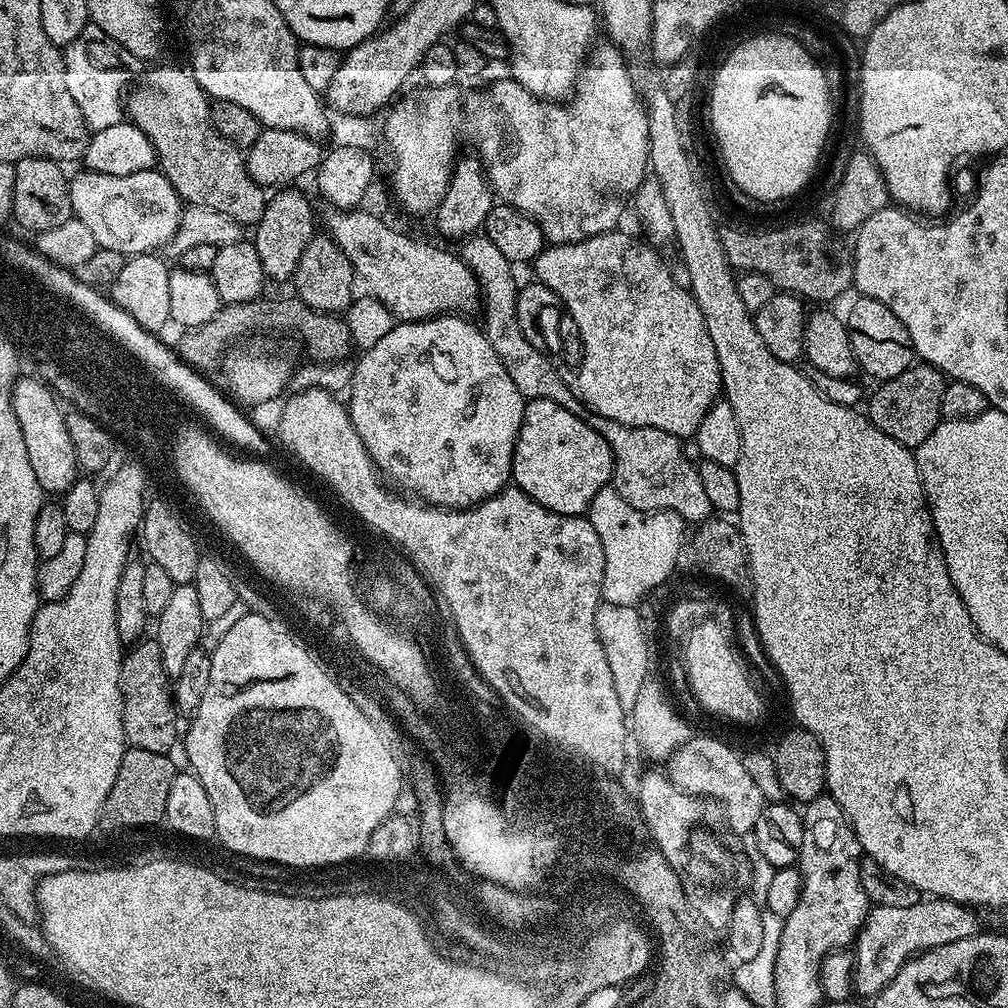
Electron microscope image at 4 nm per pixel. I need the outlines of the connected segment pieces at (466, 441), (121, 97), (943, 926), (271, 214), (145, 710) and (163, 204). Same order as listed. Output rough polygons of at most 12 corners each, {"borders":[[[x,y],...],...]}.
{"borders":[[[460,314],[393,323],[346,407],[441,508],[512,475],[524,395]],[[91,22],[63,49],[89,129],[126,116],[141,61]],[[969,905],[873,907],[854,941],[855,995],[913,956],[977,935]],[[268,196],[254,243],[269,281],[291,281],[318,232],[311,202]],[[155,638],[131,645],[122,674],[124,739],[171,753],[176,705]],[[80,170],[72,214],[125,258],[172,243],[180,195],[159,170]]]}

